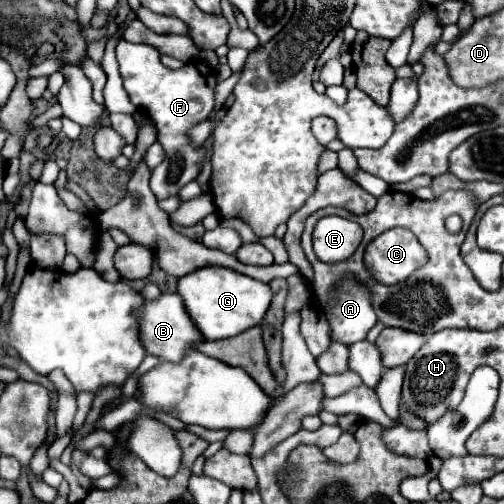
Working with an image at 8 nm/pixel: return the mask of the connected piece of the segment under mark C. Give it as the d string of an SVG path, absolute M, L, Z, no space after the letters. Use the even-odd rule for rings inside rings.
M402 227L392 228L374 238L364 254L366 268L382 284L400 284L426 264L426 250L414 234Z

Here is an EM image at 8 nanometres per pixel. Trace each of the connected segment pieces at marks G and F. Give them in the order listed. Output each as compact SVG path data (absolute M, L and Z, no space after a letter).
M206 266L178 278L176 292L182 296L188 316L206 340L232 338L242 330L256 326L264 318L272 300L272 290L268 284L256 282L254 278L226 266Z
M120 40L116 46L116 58L120 64L120 74L124 80L124 88L130 100L148 116L156 118L156 128L160 136L160 144L164 146L166 160L152 170L150 188L156 200L164 200L180 192L182 186L192 182L204 162L206 162L206 148L194 146L188 138L188 130L198 122L206 120L214 106L216 106L216 78L206 78L200 72L200 66L190 62L180 70L170 70L160 62L160 52L148 44L130 44Z

